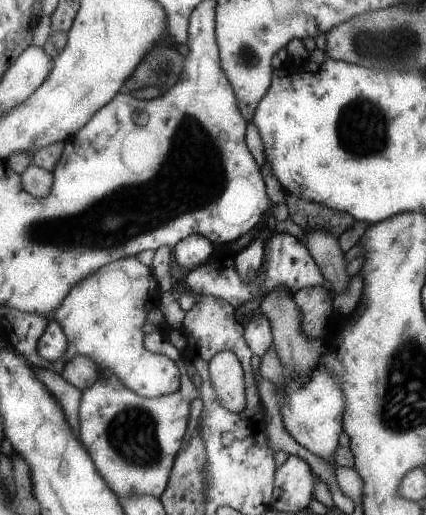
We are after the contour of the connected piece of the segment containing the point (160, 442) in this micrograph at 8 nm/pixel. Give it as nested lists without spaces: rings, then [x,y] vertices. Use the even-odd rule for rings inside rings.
[[[150,330],[144,338],[144,345],[150,351],[161,352],[167,358],[173,358],[173,362],[180,367],[180,389],[173,394],[143,398],[115,374],[102,373],[95,384],[82,391],[79,430],[81,442],[89,446],[89,454],[95,458],[97,470],[100,470],[105,482],[118,496],[145,494],[159,498],[167,488],[175,454],[182,444],[181,438],[189,420],[189,404],[199,392],[195,392],[195,386],[187,376],[181,354],[167,340],[167,332]]]

